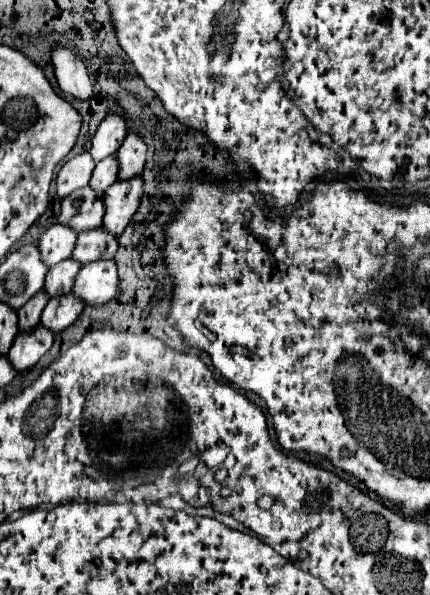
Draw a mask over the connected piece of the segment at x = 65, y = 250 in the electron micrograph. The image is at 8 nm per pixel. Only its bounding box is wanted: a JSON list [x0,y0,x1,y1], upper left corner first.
[39,224,77,268]

